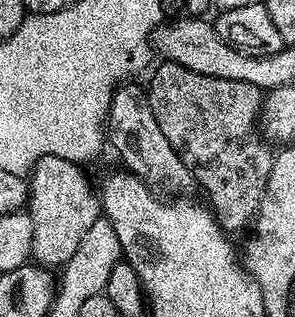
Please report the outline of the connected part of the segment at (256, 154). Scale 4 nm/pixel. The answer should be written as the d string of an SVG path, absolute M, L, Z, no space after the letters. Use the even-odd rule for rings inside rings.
M168 61L158 62L152 71L147 98L151 113L155 113L155 121L159 121L159 129L163 129L163 137L171 141L171 149L179 153L183 165L193 174L194 184L205 190L204 198L217 216L222 231L244 232L256 219L257 210L261 208L261 198L267 189L275 158L274 148L266 142L259 130L263 102L261 88L247 85L247 81L223 81L223 77L207 77Z

